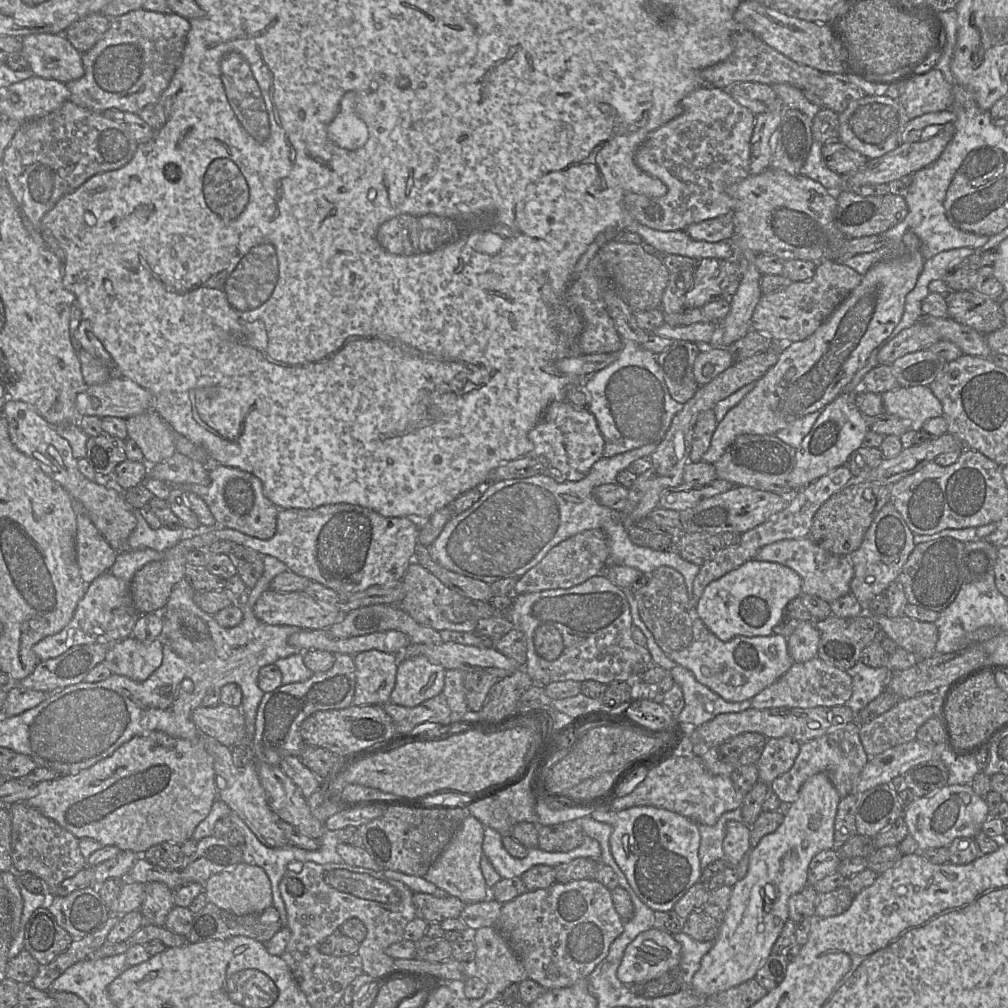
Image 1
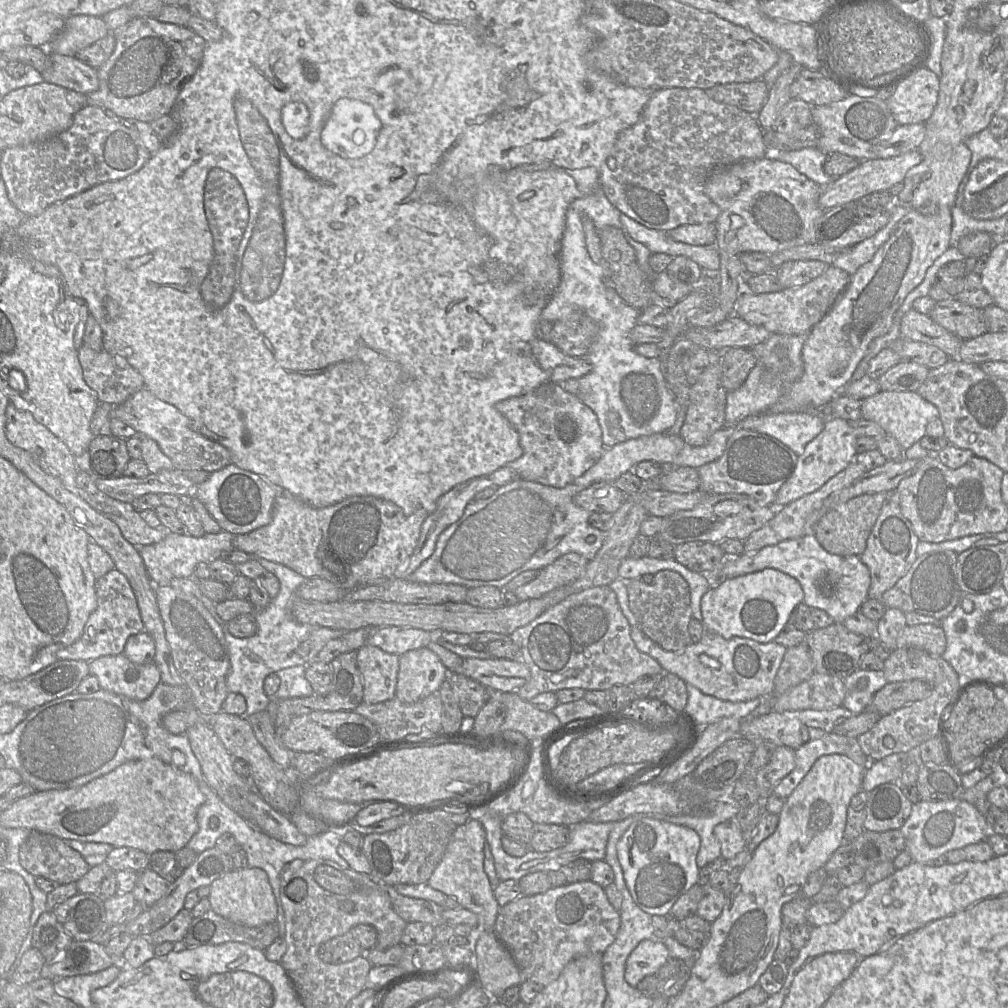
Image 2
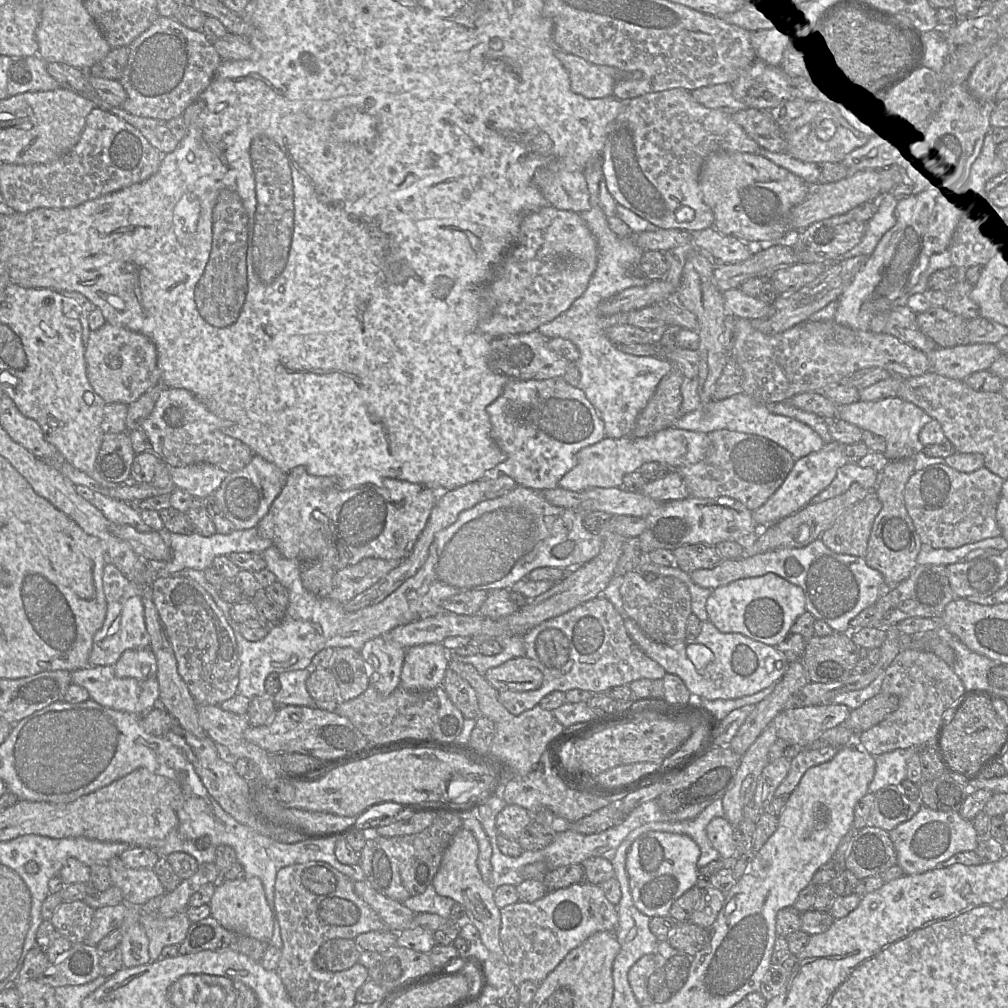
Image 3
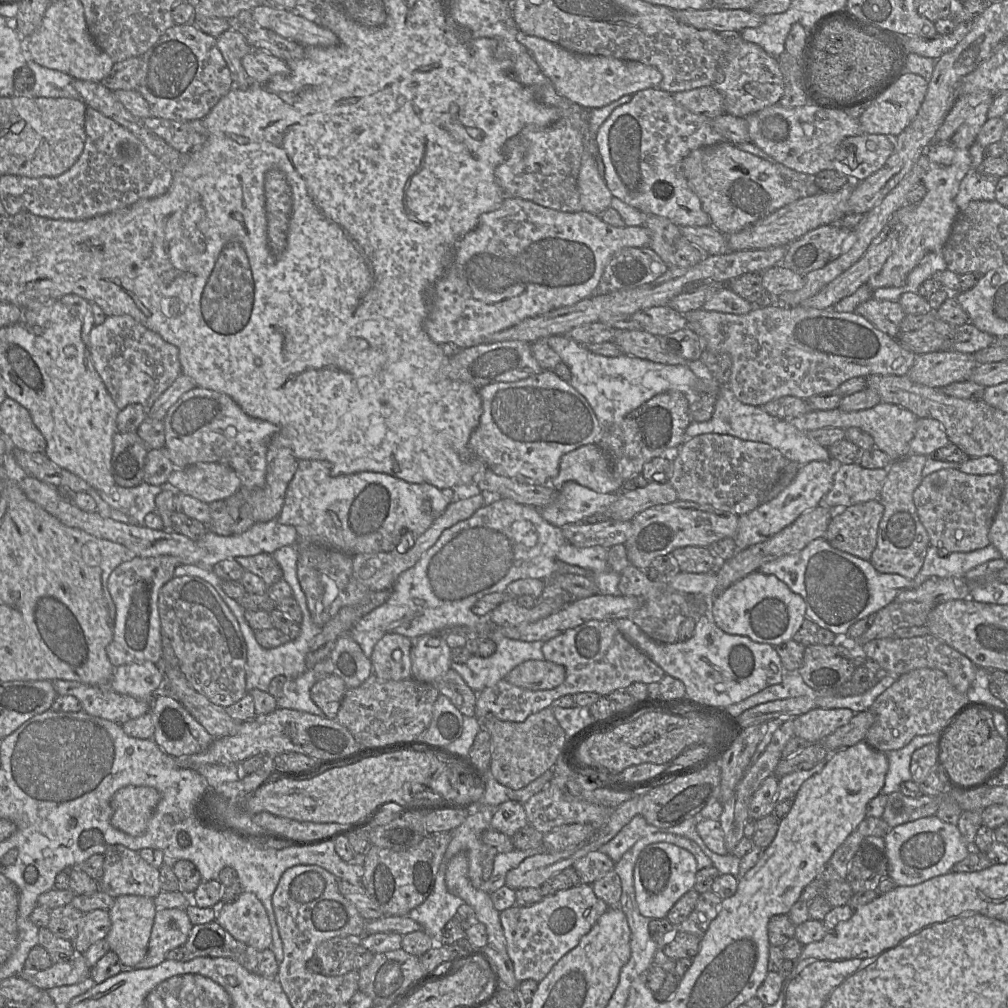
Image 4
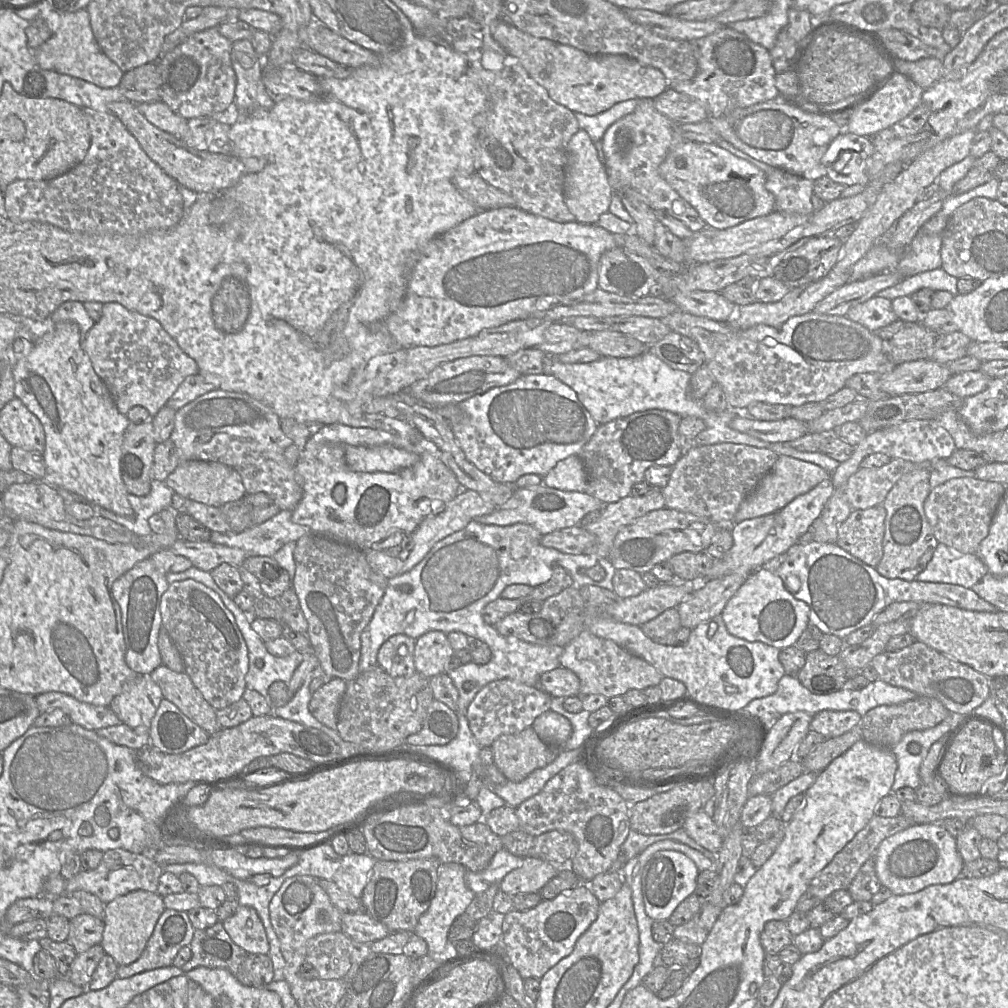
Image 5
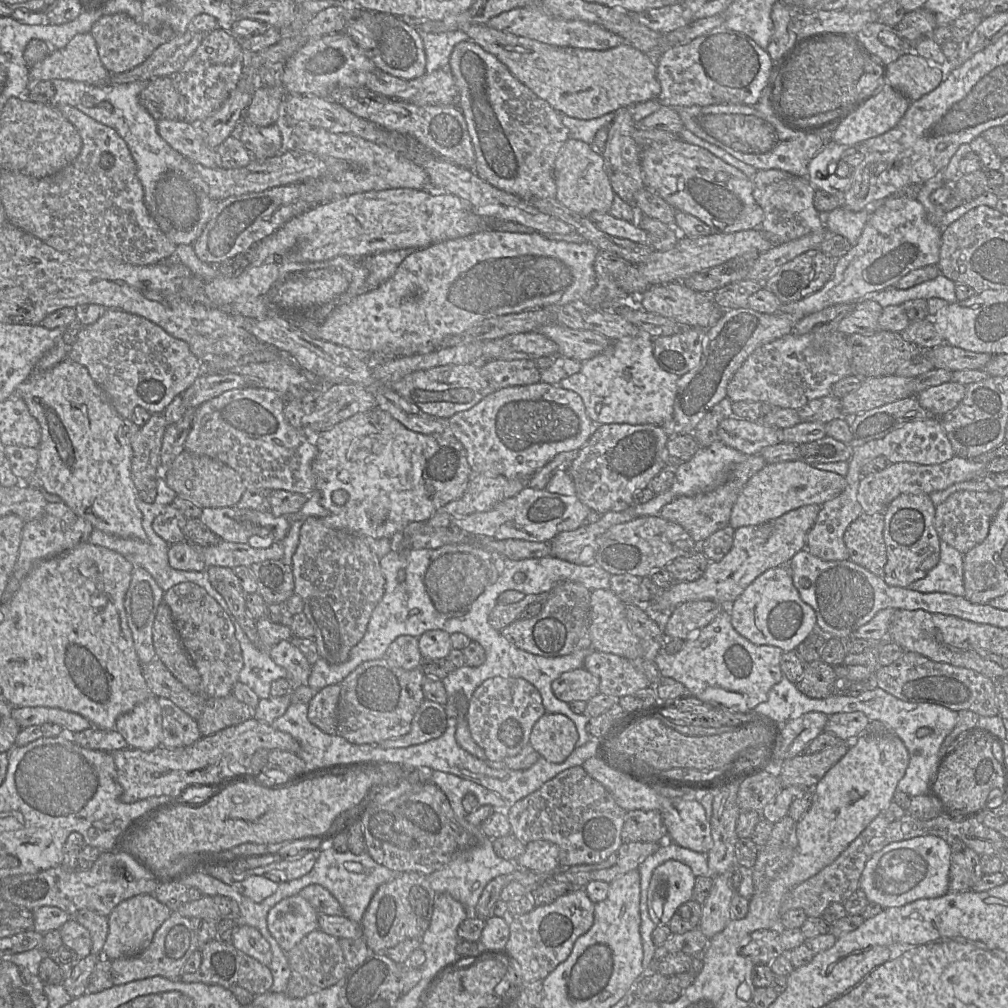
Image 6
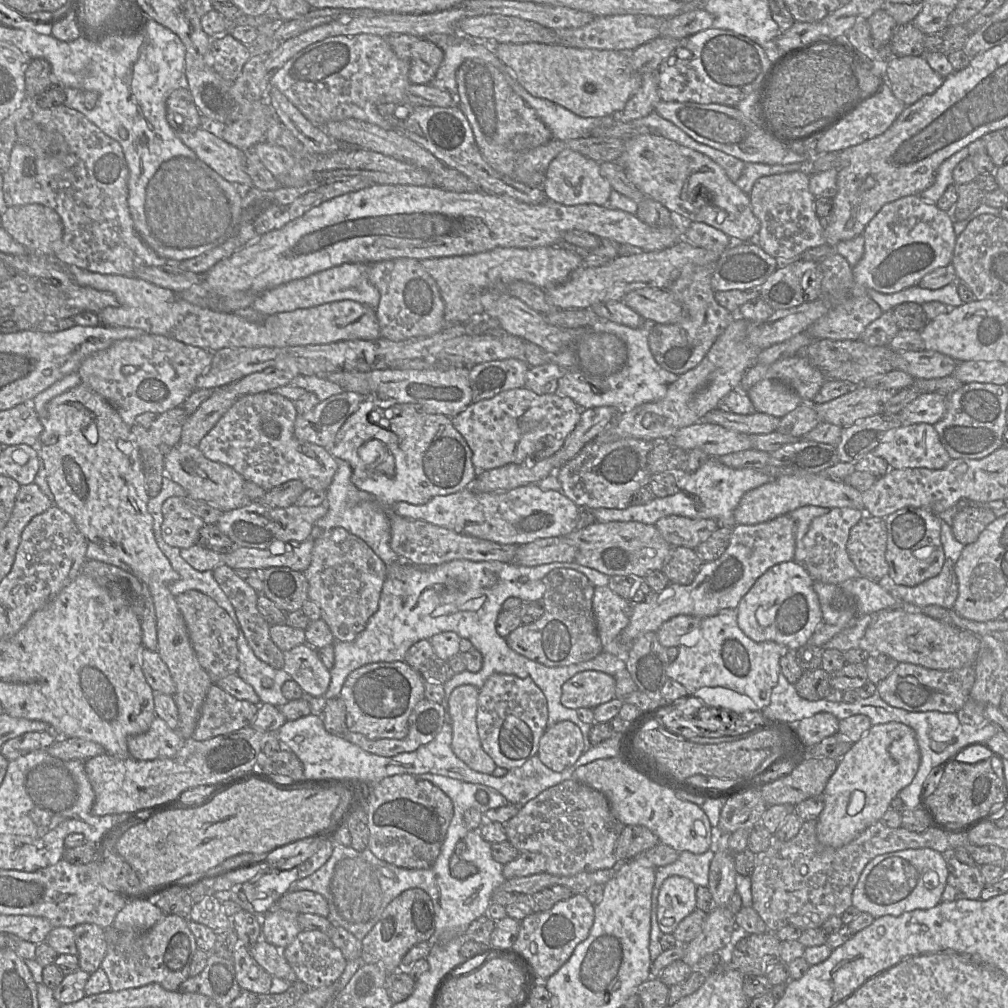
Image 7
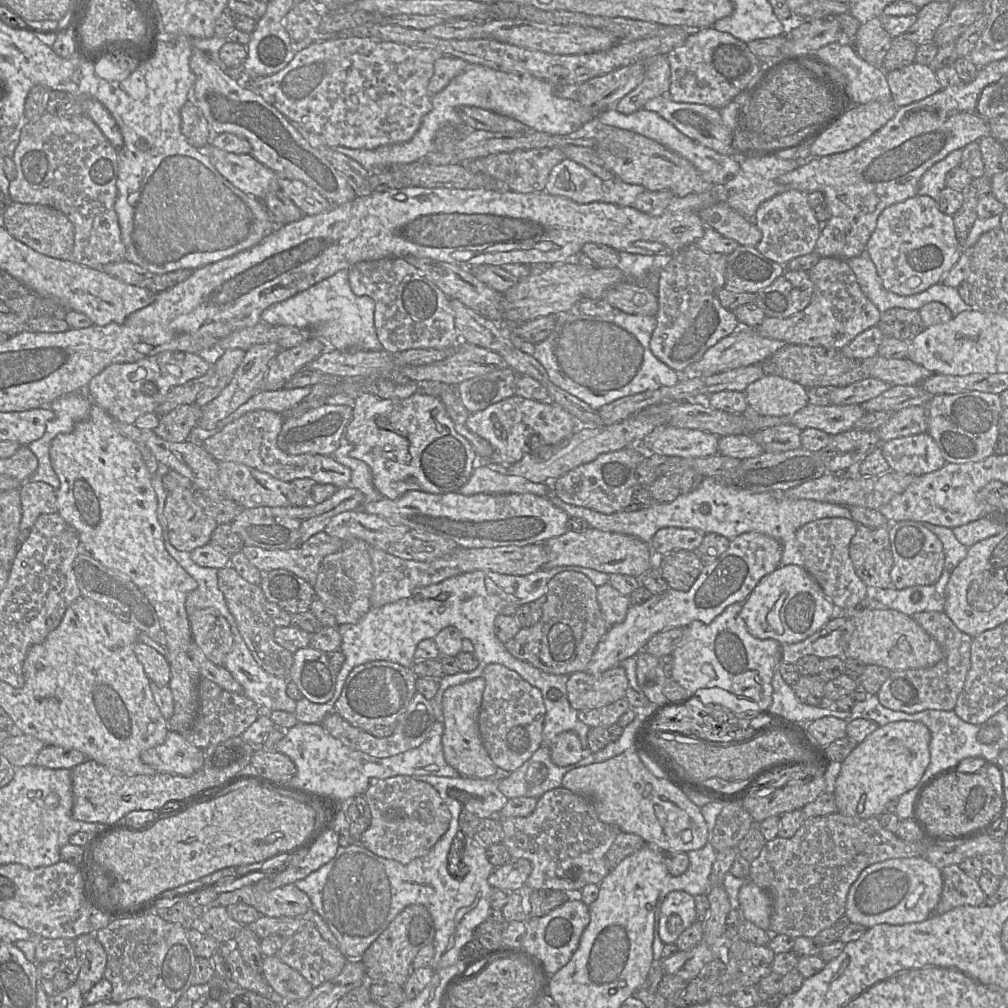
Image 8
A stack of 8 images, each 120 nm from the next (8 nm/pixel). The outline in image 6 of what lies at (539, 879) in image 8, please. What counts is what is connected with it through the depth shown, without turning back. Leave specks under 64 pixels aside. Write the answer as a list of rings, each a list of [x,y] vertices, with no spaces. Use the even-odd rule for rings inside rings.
[[[582,766],[568,768],[506,810],[512,834],[523,843],[548,840],[559,848],[560,868],[605,861],[622,844],[626,811]]]

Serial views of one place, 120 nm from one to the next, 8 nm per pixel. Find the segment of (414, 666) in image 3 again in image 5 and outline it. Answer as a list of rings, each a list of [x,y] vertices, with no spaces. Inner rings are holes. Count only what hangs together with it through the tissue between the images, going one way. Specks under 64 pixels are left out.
[[[429,631],[416,639],[414,663],[416,672],[431,678],[446,673],[446,663],[454,654],[448,635],[442,631]]]

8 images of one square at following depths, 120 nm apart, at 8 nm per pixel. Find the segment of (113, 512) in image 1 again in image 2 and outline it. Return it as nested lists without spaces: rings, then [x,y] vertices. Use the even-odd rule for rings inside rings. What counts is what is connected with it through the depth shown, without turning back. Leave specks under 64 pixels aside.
[[[10,401],[6,407],[5,417],[6,435],[12,444],[28,451],[46,473],[57,477],[65,488],[85,500],[91,507],[98,509],[98,498],[78,487],[75,456],[62,440],[39,423],[31,412],[17,409]]]

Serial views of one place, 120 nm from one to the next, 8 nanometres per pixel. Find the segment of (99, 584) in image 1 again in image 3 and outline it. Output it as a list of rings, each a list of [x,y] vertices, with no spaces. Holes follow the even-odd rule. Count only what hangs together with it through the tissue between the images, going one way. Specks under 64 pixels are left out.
[[[110,562],[104,566],[102,585],[107,602],[107,611],[102,627],[93,638],[93,646],[89,656],[91,666],[115,665],[125,650],[150,647],[150,637],[144,618],[142,587],[130,581]]]

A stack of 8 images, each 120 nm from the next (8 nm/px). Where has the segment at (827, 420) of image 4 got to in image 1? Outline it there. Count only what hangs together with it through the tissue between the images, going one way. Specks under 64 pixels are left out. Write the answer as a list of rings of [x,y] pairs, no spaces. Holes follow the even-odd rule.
[[[899,386],[881,396],[885,412],[908,420],[914,431],[922,429],[928,419],[943,413],[941,402],[928,386]]]

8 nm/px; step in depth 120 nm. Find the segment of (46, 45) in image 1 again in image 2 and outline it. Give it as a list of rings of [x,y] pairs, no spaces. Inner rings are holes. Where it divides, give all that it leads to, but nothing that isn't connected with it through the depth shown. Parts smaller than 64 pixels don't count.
[[[49,52],[51,64],[43,72],[46,82],[88,95],[98,89],[97,69],[82,62],[75,56]]]

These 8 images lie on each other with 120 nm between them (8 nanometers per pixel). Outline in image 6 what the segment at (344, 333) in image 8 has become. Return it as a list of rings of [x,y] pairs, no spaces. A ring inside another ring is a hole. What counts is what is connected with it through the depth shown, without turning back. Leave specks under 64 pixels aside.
[[[399,249],[363,258],[368,272],[368,289],[374,289],[385,282],[413,250],[416,249]]]

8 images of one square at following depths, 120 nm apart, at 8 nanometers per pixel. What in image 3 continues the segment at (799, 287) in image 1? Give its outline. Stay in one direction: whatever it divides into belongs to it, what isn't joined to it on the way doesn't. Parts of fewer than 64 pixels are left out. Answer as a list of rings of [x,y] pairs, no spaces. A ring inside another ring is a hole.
[[[739,287],[723,291],[722,297],[725,309],[736,318],[761,318],[771,310],[771,304],[745,294]]]

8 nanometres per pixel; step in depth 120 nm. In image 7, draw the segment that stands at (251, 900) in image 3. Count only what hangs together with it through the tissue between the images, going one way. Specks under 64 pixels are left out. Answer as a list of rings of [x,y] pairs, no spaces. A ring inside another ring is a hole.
[[[260,940],[250,947],[248,952],[272,977],[281,978],[289,983],[298,980],[280,948],[275,947],[265,940]]]

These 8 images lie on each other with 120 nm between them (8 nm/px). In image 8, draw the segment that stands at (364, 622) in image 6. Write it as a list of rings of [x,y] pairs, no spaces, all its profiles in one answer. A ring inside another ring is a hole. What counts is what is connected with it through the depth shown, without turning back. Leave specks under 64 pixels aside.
[[[352,539],[344,542],[336,553],[326,556],[321,563],[313,589],[316,598],[335,616],[338,626],[358,622],[371,609],[373,566],[367,543]]]

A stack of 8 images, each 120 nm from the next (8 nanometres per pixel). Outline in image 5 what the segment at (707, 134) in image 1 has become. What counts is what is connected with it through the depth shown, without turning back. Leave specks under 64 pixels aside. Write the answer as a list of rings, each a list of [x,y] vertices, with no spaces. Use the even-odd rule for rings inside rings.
[[[640,99],[635,110],[613,123],[604,133],[601,142],[604,166],[613,194],[627,188],[636,190],[652,210],[663,210],[678,219],[693,233],[706,228],[698,212],[662,178],[659,167],[667,154],[678,144],[687,142],[677,133],[677,124],[659,113],[653,99]]]

